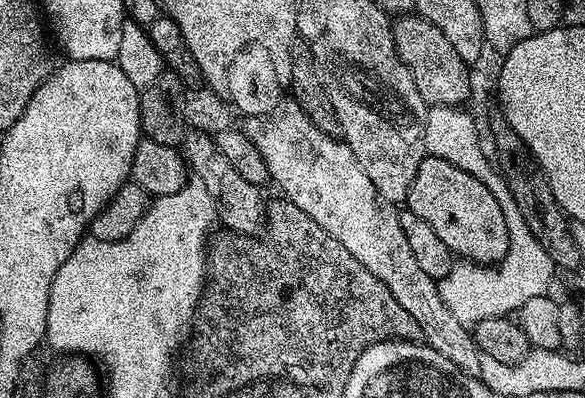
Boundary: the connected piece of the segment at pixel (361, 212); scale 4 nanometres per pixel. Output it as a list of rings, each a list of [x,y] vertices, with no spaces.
[[[285,100],[275,110],[264,116],[249,116],[244,119],[243,129],[248,138],[259,148],[259,156],[267,160],[267,172],[282,195],[288,198],[319,228],[327,228],[371,276],[383,280],[415,316],[421,329],[421,338],[435,352],[447,356],[451,364],[458,366],[464,374],[479,375],[478,350],[472,333],[455,316],[441,299],[437,291],[437,282],[419,264],[415,264],[415,256],[411,256],[411,247],[407,245],[407,236],[403,236],[403,228],[399,224],[399,213],[390,203],[377,195],[375,184],[361,170],[355,160],[351,148],[340,137],[323,132],[303,112],[296,101]]]

